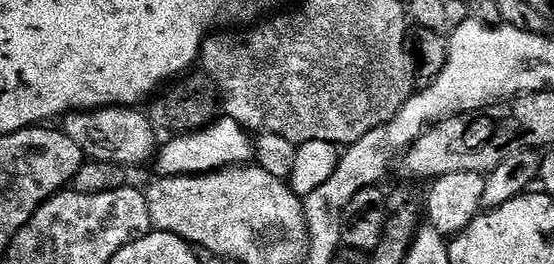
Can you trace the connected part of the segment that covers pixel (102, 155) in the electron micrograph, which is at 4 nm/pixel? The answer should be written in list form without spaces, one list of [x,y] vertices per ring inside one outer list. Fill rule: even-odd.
[[[104,106],[102,110],[80,110],[62,115],[61,129],[90,161],[108,162],[126,168],[143,166],[157,153],[157,127],[142,109],[130,106]]]

